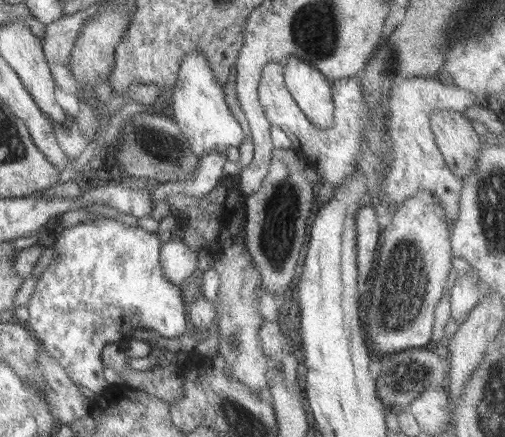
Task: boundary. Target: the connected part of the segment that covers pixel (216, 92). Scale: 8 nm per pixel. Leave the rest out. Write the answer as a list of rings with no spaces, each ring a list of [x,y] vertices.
[[[192,50],[182,60],[177,78],[171,94],[174,121],[189,141],[193,154],[202,157],[215,151],[226,156],[228,146],[239,147],[245,140],[245,132],[229,111],[223,86],[214,79],[214,74],[207,59],[202,55],[202,50]]]

